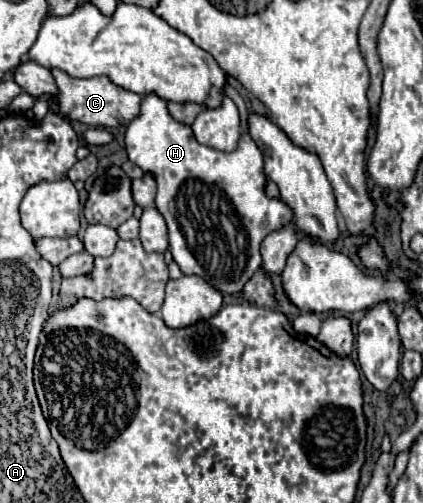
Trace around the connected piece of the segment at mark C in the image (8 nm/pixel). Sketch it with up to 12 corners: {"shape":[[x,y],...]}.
{"shape":[[51,71],[59,113],[93,127],[127,127],[141,97],[109,77]]}

